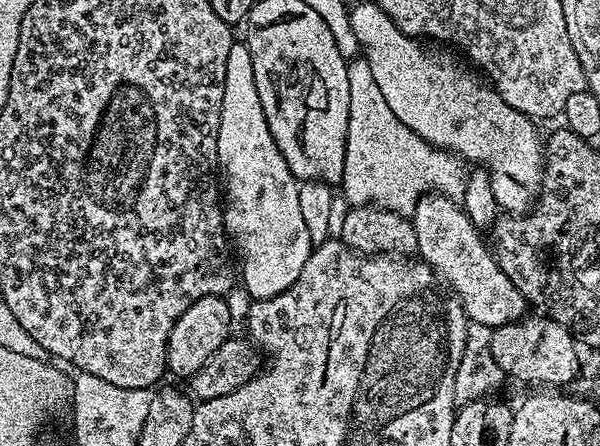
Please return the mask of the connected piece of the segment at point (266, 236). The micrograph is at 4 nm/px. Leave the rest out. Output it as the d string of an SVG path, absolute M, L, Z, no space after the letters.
M234 42L231 54L227 54L227 74L223 78L223 110L219 118L217 139L217 163L223 173L225 227L239 257L240 283L253 300L275 298L275 294L283 294L283 290L287 290L295 282L295 278L299 278L299 270L303 270L303 262L307 262L315 245L307 234L303 214L299 211L299 181L291 174L283 154L275 146L269 133L267 118L259 102L259 90L255 90L255 66L251 66L251 50L245 42Z

